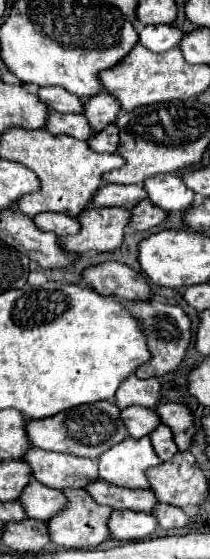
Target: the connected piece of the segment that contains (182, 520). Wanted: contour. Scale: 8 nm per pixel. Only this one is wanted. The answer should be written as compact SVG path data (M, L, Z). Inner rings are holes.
M157 503L157 507L151 511L151 515L157 519L159 527L165 531L183 529L189 525L189 519L191 519L183 509L177 509L171 505L161 505L161 503Z

